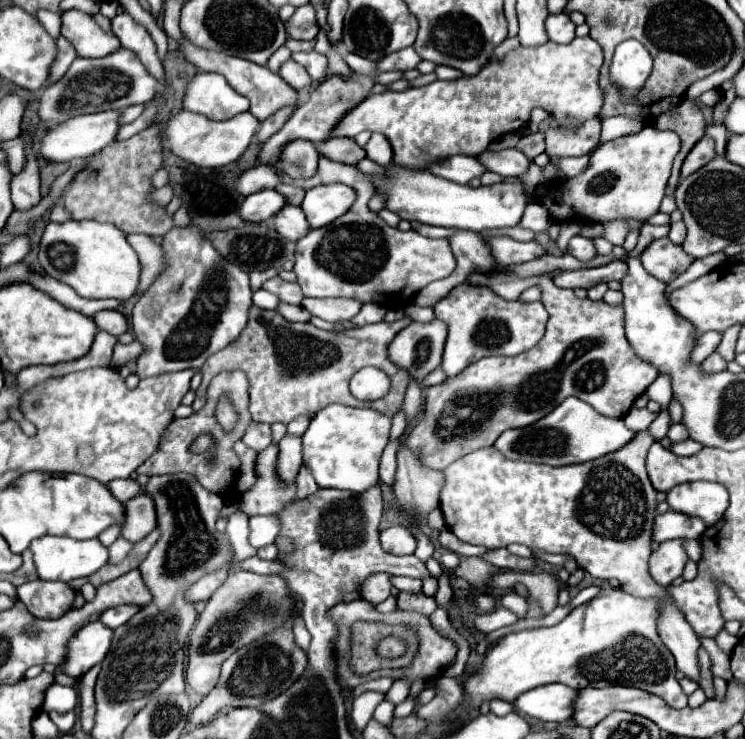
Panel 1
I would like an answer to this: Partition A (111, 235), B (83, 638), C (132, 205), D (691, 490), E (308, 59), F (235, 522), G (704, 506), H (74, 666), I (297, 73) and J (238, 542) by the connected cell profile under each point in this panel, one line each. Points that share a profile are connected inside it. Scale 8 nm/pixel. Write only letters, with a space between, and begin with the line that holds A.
A
B H
C
D G
E
F J
I

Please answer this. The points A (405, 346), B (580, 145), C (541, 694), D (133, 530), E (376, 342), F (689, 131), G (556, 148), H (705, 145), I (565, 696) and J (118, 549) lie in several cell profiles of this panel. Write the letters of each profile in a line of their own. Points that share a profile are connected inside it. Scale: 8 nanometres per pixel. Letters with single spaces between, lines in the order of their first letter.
A
B G
C I
D
E
F
H
J

